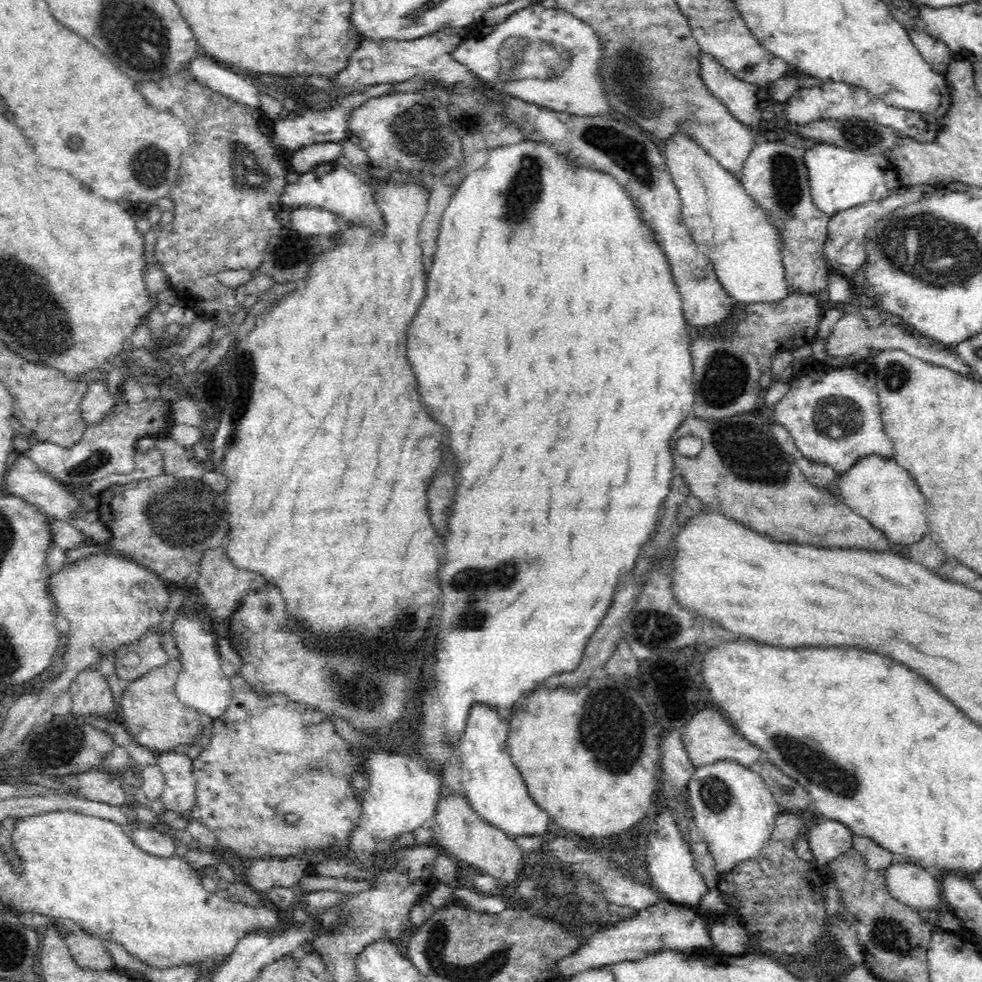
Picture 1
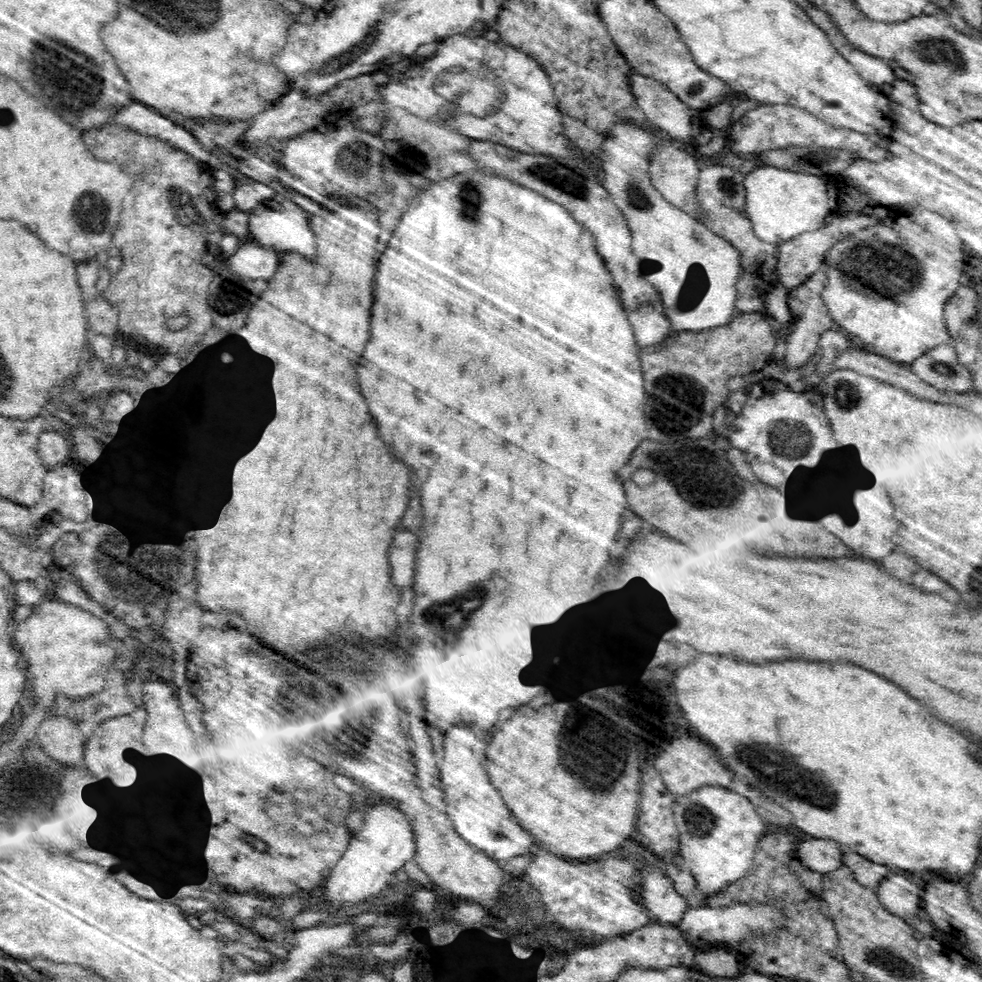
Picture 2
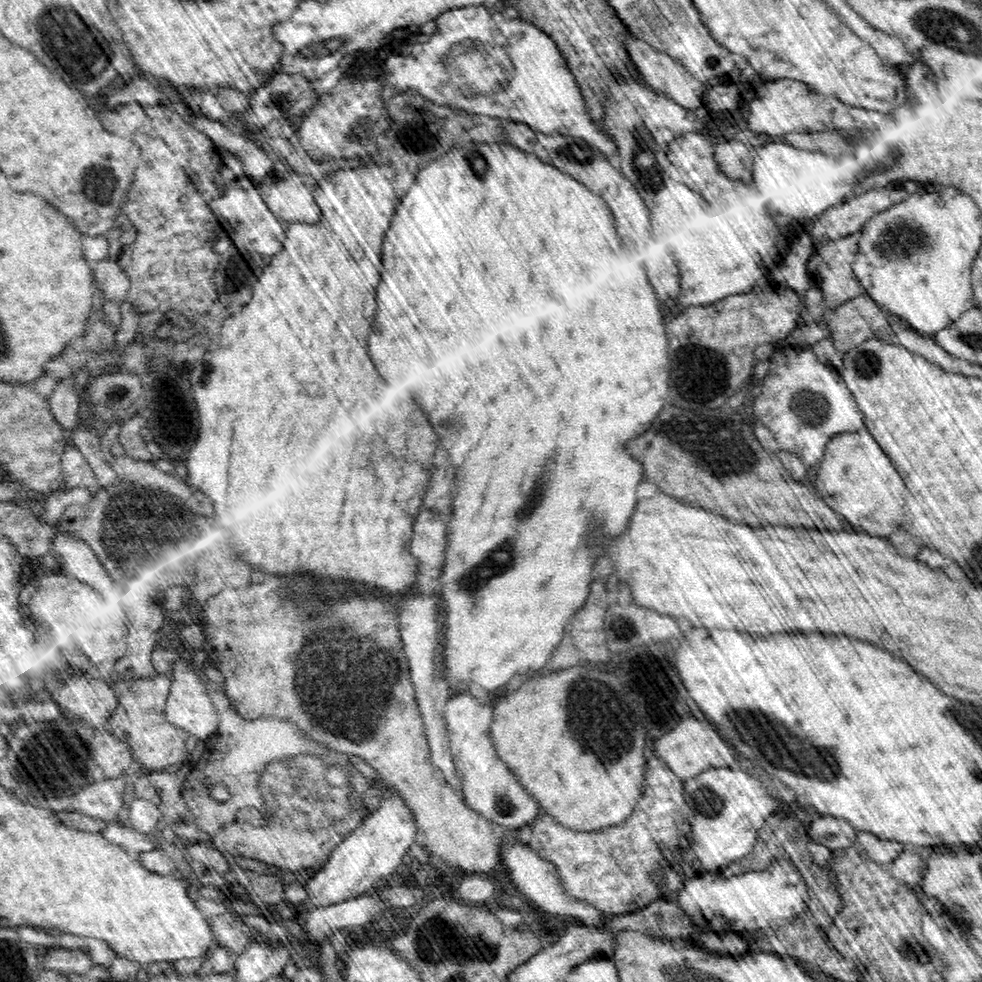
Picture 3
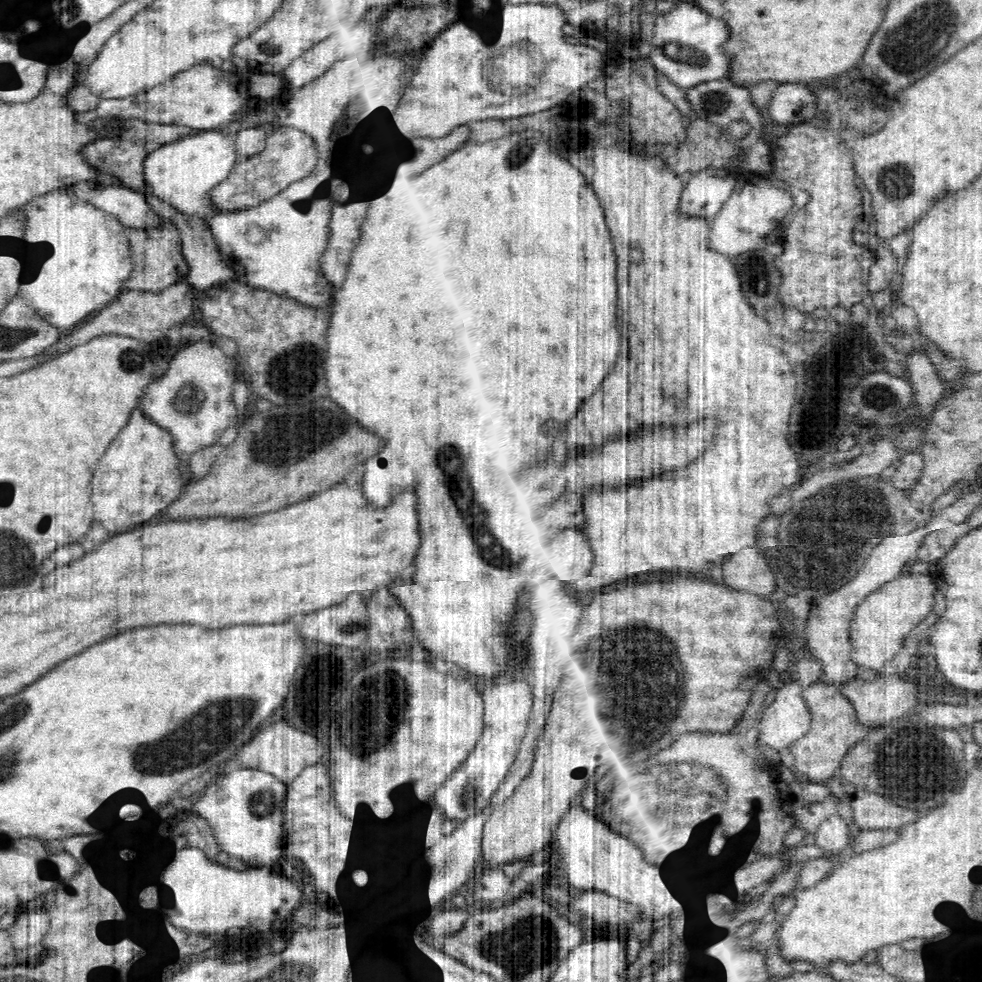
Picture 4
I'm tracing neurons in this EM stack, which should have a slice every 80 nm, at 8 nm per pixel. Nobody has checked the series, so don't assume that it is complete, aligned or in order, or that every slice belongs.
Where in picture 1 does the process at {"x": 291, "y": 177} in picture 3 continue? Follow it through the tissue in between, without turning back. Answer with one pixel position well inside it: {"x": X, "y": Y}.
{"x": 330, "y": 187}

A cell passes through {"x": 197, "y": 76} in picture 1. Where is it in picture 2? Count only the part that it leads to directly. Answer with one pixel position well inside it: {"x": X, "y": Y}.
{"x": 140, "y": 119}

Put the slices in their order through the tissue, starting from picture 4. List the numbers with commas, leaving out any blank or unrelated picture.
4, 3, 2, 1

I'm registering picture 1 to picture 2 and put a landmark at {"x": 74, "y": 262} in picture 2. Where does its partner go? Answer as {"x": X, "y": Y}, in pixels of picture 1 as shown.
{"x": 129, "y": 210}

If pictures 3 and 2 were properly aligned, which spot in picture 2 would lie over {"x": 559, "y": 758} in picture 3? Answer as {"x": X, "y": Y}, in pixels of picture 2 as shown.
{"x": 553, "y": 782}

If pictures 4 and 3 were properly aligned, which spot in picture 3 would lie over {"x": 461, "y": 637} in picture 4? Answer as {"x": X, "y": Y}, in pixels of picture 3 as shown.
{"x": 511, "y": 638}

